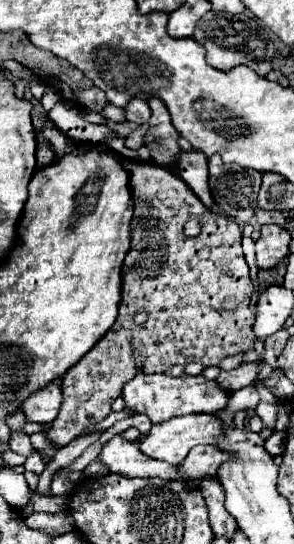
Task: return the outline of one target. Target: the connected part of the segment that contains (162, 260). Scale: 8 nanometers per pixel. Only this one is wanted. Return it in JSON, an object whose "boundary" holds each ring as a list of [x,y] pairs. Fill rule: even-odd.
{"boundary":[[[109,150],[109,154],[121,162],[121,166],[129,172],[131,180],[131,196],[133,196],[133,218],[131,218],[131,250],[125,256],[121,268],[121,304],[119,316],[111,330],[61,378],[63,390],[63,408],[55,422],[45,432],[47,440],[59,448],[67,446],[73,438],[87,432],[95,424],[103,422],[109,412],[113,400],[119,396],[123,384],[137,374],[137,370],[145,374],[167,372],[171,366],[187,366],[187,364],[201,364],[201,366],[217,366],[223,358],[245,354],[253,350],[257,342],[253,334],[255,324],[255,288],[251,284],[249,266],[245,262],[241,250],[241,228],[227,220],[223,214],[213,214],[209,208],[201,204],[201,200],[191,192],[191,188],[181,182],[181,176],[167,168],[159,168],[155,164],[137,162],[123,158]],[[189,218],[201,218],[203,230],[197,238],[189,238],[183,234],[183,226]],[[145,310],[149,320],[145,324],[135,324],[135,314]],[[135,354],[143,356],[145,362],[141,368],[135,366]]]}

